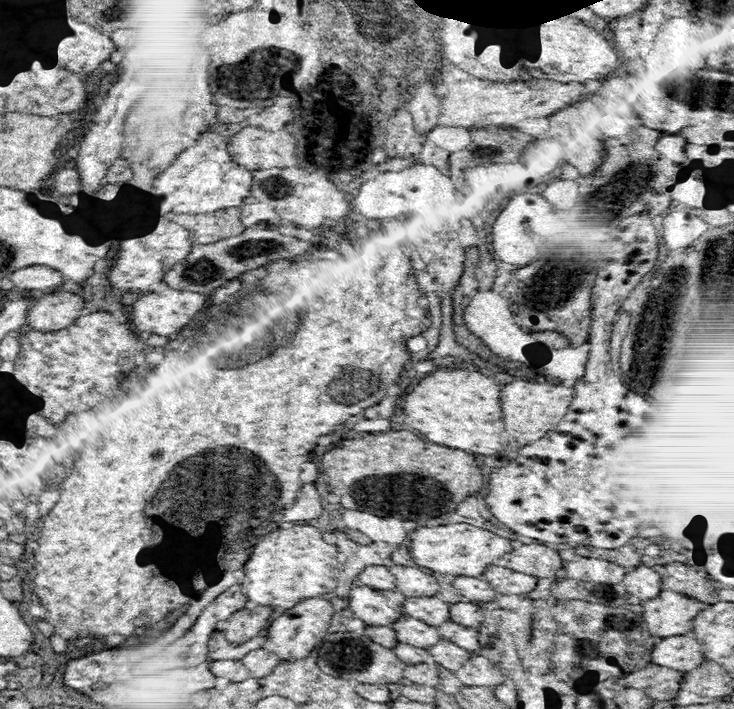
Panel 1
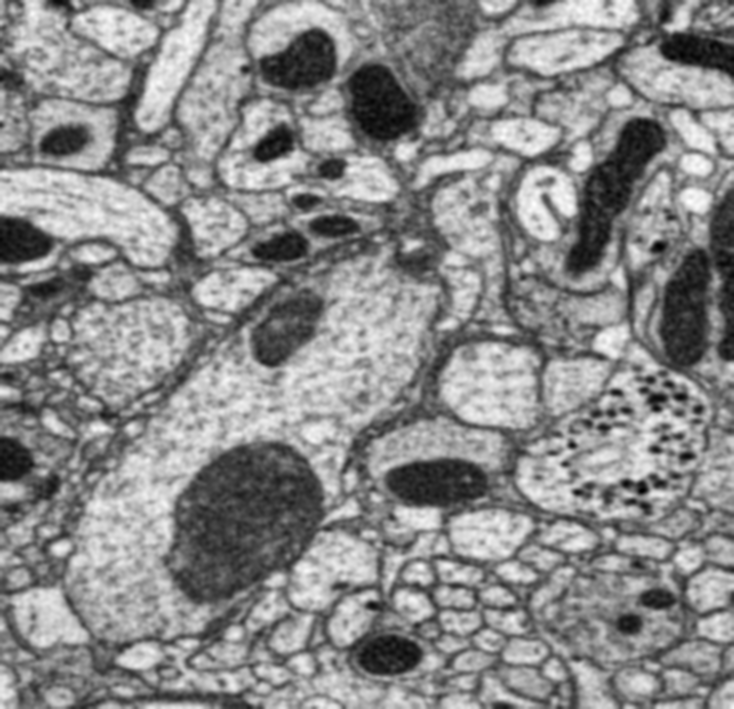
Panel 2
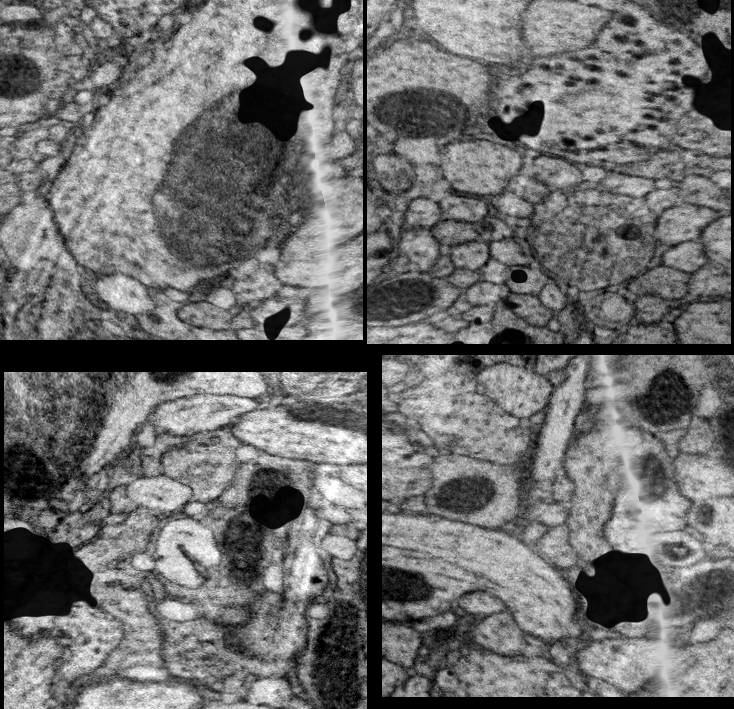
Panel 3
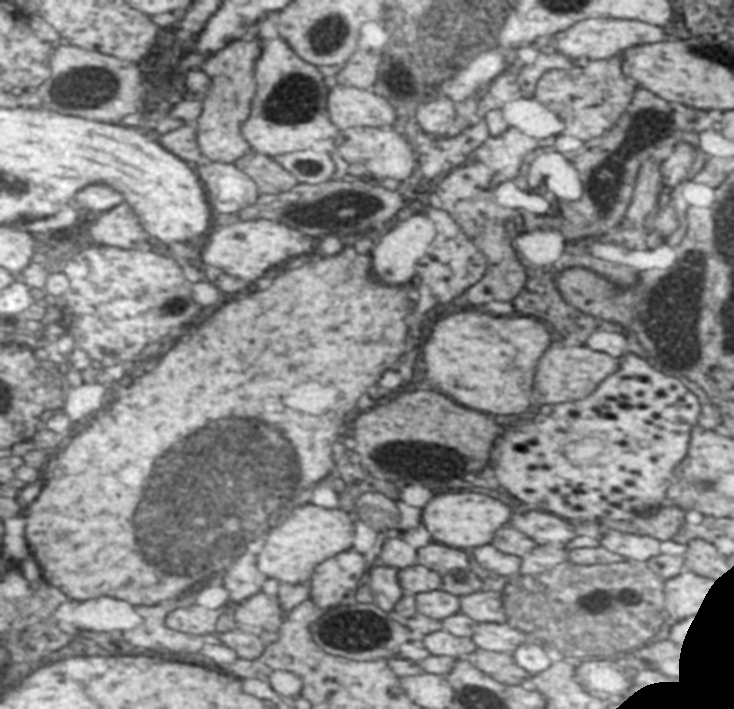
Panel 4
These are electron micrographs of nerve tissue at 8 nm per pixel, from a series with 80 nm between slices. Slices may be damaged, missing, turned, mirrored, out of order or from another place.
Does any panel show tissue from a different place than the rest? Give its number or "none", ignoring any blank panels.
none

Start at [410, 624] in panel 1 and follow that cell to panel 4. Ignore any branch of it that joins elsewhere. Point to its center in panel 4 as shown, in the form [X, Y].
[441, 604]

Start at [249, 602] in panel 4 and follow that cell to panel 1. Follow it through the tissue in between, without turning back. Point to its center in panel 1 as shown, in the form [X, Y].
[245, 624]

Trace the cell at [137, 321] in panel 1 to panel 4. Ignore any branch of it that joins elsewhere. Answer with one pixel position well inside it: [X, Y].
[245, 251]

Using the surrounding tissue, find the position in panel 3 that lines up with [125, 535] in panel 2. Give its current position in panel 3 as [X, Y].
[124, 160]

